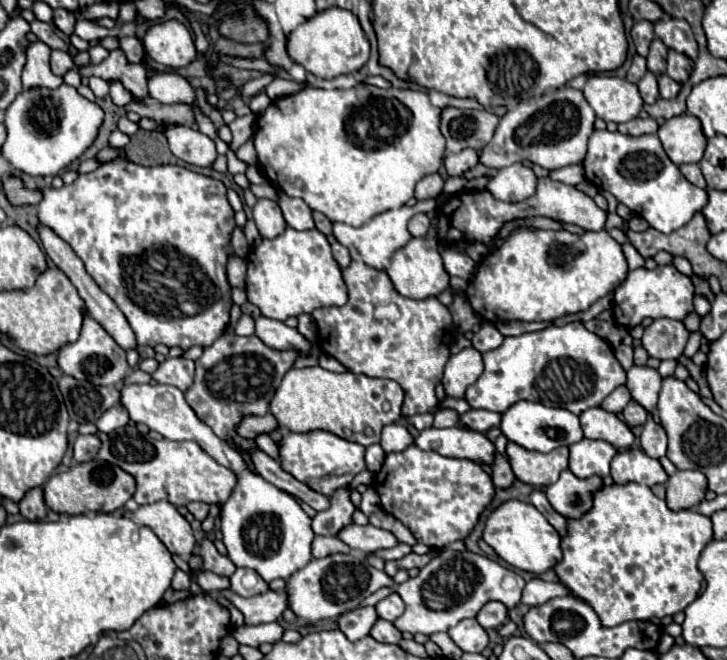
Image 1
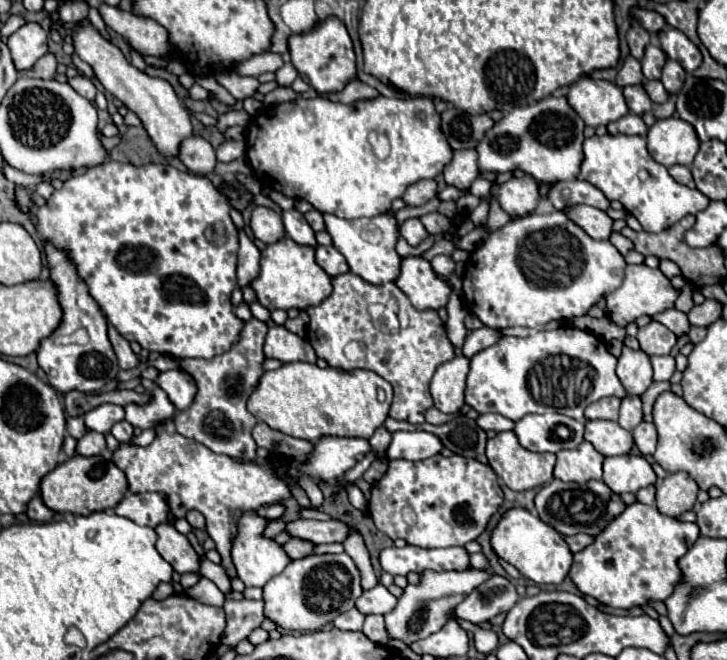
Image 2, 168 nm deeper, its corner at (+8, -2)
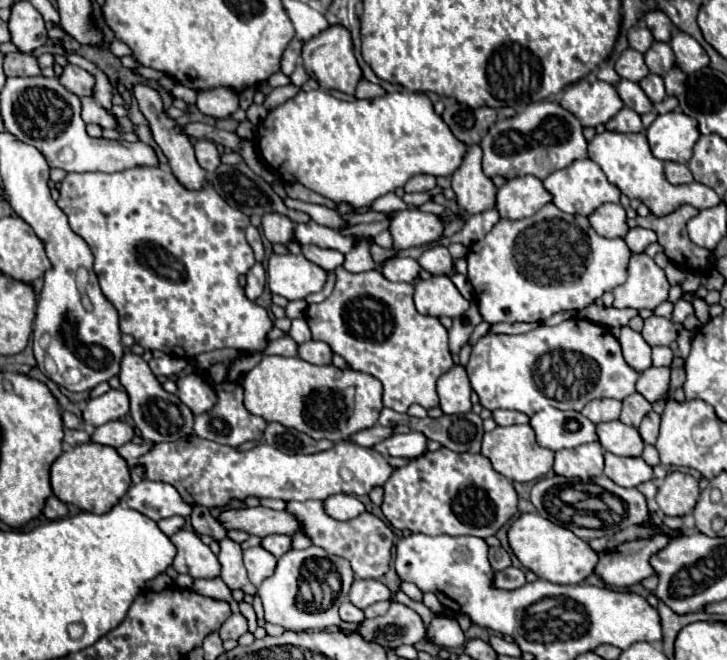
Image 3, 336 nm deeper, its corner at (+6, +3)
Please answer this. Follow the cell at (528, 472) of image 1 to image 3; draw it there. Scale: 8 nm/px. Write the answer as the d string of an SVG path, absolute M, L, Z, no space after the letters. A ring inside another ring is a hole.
M511 425L511 427L495 427L491 433L485 433L481 453L491 461L493 469L505 475L511 481L527 483L537 481L547 475L553 467L553 451L539 447L535 441L535 433L529 425Z

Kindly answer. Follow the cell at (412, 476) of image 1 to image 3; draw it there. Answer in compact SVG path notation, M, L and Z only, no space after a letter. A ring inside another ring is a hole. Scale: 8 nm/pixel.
M441 447L439 451L427 451L421 457L411 459L405 467L391 473L383 485L381 511L387 523L399 531L489 537L517 513L517 493L513 483L497 473L487 457L455 453Z

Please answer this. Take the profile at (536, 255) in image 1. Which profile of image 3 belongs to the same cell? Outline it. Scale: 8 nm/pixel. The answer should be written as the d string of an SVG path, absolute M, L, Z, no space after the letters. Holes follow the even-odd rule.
M547 203L543 209L539 209L533 217L525 217L525 219L519 219L519 221L509 221L509 219L501 219L487 235L483 241L477 241L469 247L469 253L467 253L467 263L469 263L469 275L467 279L471 281L473 289L475 289L475 299L477 299L477 307L479 307L479 313L483 317L483 321L487 323L537 323L537 321L545 321L549 319L551 315L559 313L559 311L581 311L585 309L587 305L591 305L595 299L599 299L605 291L613 291L615 287L619 287L625 279L627 279L627 261L631 257L631 251L629 247L625 245L623 239L605 239L601 235L597 235L593 231L593 227L589 225L587 217L583 215L569 215L569 213L563 213L559 211L553 203Z

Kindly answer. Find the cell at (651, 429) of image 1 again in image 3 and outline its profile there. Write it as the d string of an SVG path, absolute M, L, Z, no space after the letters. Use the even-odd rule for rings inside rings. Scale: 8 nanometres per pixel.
M647 413L639 425L639 435L647 445L653 445L657 435L659 435L659 415L657 413Z

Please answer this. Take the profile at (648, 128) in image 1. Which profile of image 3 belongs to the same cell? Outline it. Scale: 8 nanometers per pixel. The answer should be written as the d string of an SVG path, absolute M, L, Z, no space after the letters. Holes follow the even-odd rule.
M623 107L605 127L608 131L619 131L619 133L639 133L639 131L643 131L641 117L629 107Z

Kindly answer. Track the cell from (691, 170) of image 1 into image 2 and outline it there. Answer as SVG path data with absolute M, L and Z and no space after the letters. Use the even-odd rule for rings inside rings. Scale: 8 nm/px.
M669 166L669 174L673 176L673 180L677 180L679 184L683 186L689 186L689 188L695 188L695 182L693 182L693 176L691 176L691 170L687 166Z

